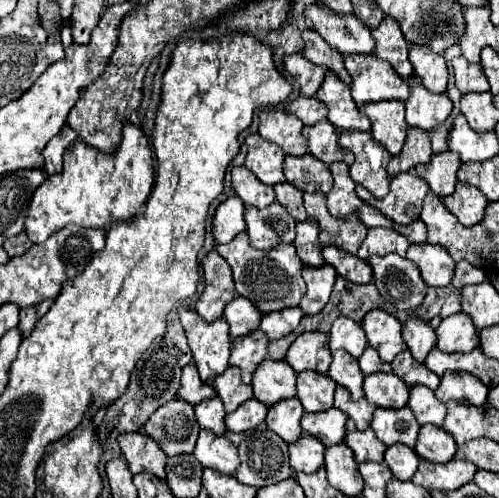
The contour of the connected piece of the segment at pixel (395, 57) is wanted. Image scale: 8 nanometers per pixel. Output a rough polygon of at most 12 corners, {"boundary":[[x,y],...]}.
{"boundary":[[386,17],[372,29],[374,55],[402,79],[412,75],[408,43],[398,23]]}

